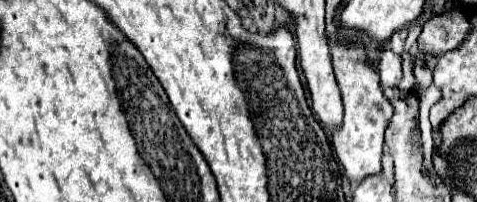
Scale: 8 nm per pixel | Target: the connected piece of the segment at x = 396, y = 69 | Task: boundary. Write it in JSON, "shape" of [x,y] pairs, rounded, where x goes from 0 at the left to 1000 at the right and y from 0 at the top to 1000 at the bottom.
{"shape":[[[803,243],[799,302],[795,302],[795,371],[799,371],[799,431],[832,431],[841,411],[841,282],[824,262],[820,243]]]}

